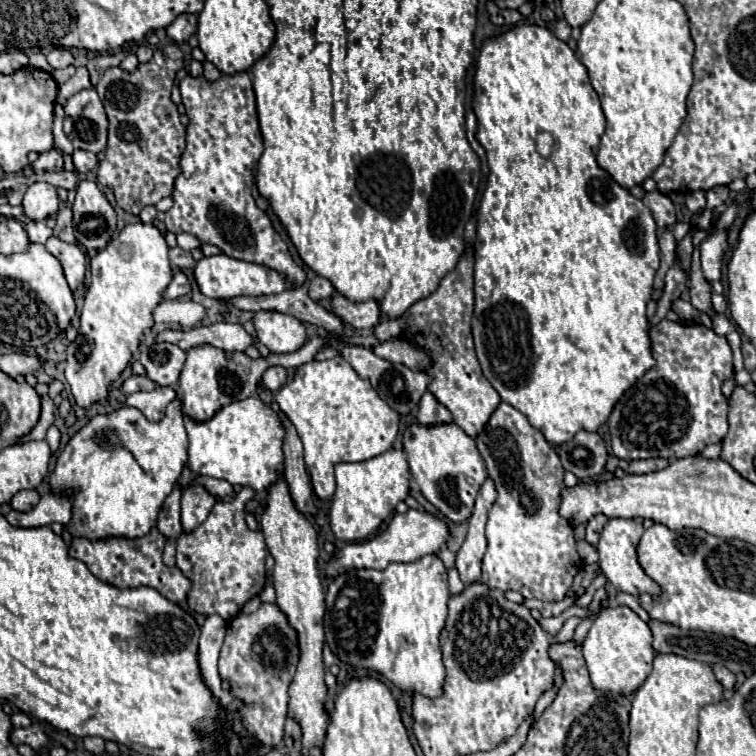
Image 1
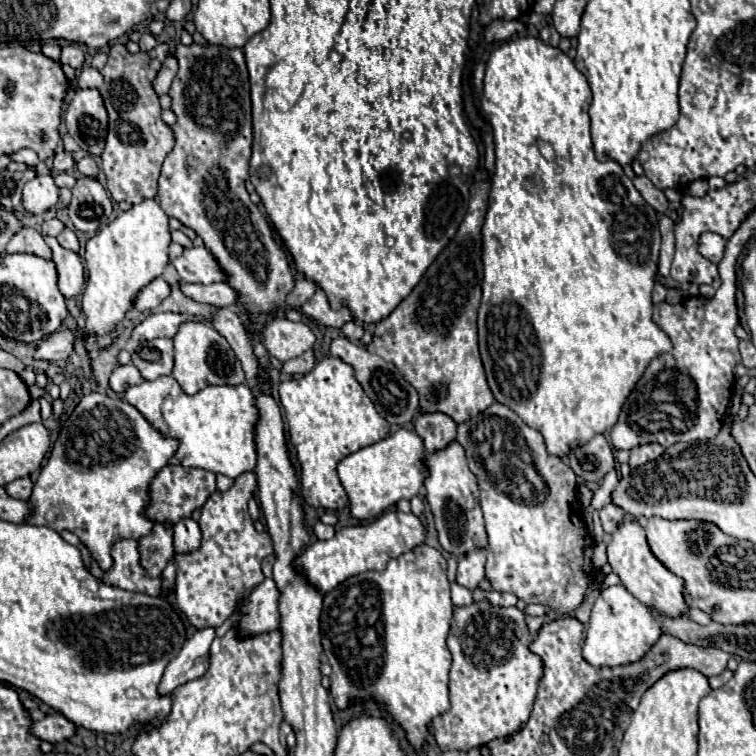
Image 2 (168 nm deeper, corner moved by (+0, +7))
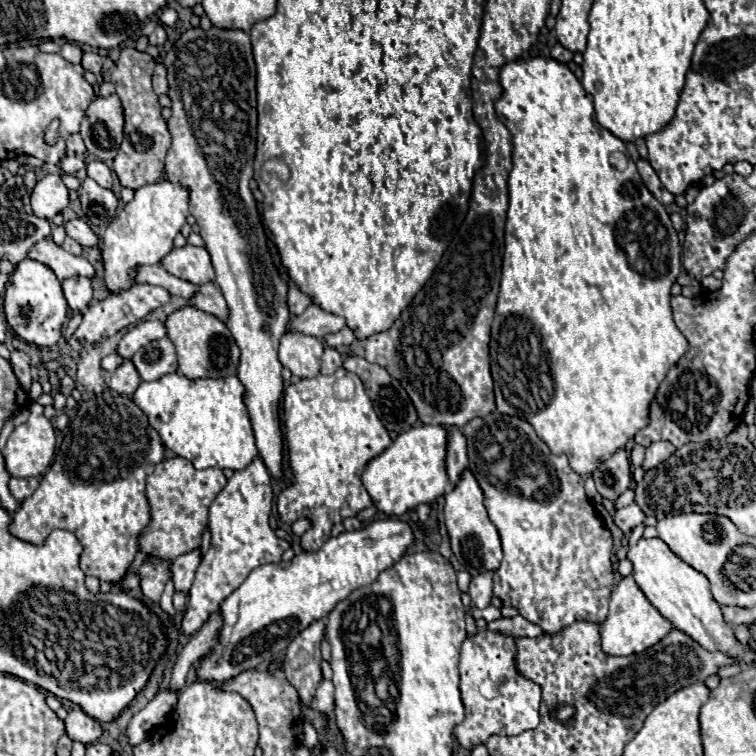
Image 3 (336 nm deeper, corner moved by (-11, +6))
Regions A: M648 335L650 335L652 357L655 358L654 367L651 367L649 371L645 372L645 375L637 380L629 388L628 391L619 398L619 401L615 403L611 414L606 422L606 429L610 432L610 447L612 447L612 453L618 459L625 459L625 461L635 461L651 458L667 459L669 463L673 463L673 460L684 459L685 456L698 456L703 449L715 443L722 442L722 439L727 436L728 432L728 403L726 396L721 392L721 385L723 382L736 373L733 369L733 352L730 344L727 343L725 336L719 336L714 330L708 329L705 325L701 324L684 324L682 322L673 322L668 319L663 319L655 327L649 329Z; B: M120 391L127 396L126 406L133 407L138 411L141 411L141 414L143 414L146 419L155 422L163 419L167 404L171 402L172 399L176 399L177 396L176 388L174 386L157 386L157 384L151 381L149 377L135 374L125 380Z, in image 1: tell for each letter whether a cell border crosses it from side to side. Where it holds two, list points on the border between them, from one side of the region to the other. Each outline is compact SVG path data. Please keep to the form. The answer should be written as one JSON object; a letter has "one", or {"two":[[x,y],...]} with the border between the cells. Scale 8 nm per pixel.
{"A":"one","B":{"two":[[158,386],[148,391],[139,390],[132,392],[127,396]]}}

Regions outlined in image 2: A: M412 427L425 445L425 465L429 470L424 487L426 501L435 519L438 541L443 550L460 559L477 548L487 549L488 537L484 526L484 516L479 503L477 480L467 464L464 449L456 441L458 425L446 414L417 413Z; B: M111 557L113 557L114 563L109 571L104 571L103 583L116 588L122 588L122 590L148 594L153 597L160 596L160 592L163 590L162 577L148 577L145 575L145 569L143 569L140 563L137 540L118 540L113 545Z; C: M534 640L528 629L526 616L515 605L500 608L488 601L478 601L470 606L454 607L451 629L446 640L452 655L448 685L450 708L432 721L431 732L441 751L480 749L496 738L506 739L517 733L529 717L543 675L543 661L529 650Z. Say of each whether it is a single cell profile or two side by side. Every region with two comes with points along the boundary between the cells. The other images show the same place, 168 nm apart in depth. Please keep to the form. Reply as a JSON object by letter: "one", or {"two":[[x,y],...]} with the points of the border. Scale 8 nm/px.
{"A":{"two":[[455,441],[453,440],[445,447],[426,455]]},"B":"one","C":"one"}

